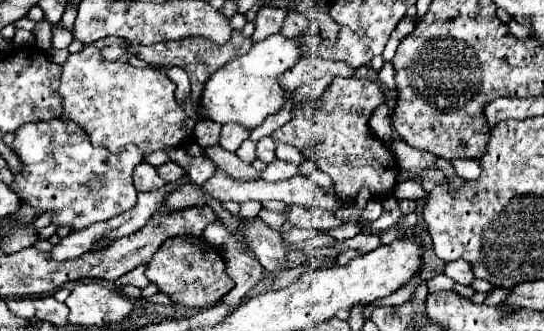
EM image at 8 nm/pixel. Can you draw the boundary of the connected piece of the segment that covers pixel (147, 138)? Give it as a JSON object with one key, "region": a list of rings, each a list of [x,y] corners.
{"region":[[[87,46],[81,52],[71,54],[63,64],[59,92],[63,96],[61,118],[81,124],[81,128],[85,128],[87,136],[91,138],[91,144],[103,144],[111,152],[119,152],[127,144],[135,144],[143,150],[143,154],[151,154],[169,146],[181,146],[185,138],[185,112],[175,102],[175,84],[159,68],[133,68],[131,64],[107,62],[103,60],[99,48]]]}

